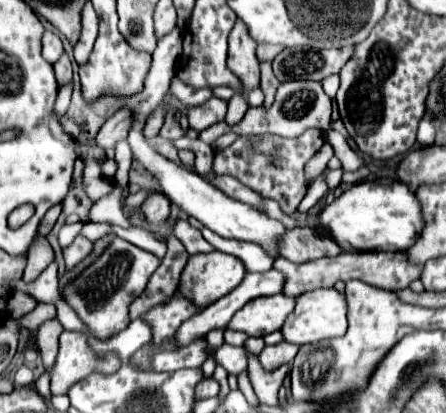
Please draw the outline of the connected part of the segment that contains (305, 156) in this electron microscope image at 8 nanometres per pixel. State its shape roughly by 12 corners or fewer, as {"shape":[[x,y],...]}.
{"shape":[[325,133],[237,137],[213,159],[287,215],[305,197],[305,163]]}

